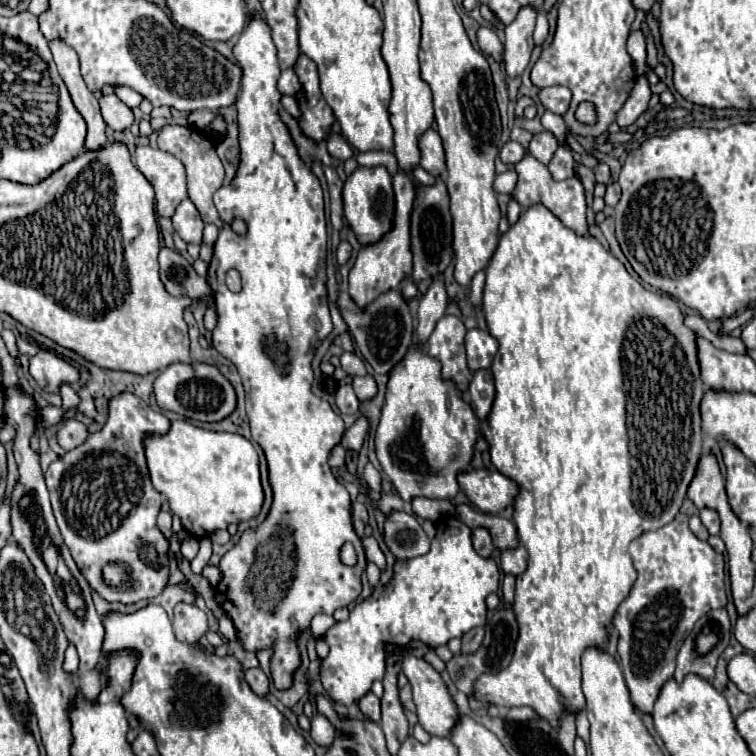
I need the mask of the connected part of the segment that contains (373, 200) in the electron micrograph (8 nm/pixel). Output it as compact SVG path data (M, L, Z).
M384 165L376 167L358 167L346 181L342 191L344 215L354 229L360 243L372 243L380 239L392 227L392 211L394 211L394 191L392 177Z

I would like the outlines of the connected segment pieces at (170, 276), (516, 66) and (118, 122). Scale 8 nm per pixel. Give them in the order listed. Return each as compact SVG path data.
M166 245L160 247L158 253L160 263L160 279L170 295L186 295L192 299L198 299L206 293L210 293L210 287L204 277L198 277L192 265L174 249L168 249Z
M522 7L518 17L510 23L504 25L504 69L510 77L522 75L522 71L528 67L534 41L532 41L532 31L534 31L534 21L536 21L536 9L534 7Z
M114 93L100 97L100 109L102 109L104 121L106 121L114 131L130 129L132 123L134 123L134 113L132 113L132 109L130 109L124 101L120 101Z

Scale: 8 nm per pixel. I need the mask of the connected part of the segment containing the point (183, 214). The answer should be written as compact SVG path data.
M184 199L178 207L176 213L172 217L174 229L176 233L186 241L186 243L194 243L200 245L202 243L202 231L204 231L204 221L196 209L196 205L192 205L190 199Z

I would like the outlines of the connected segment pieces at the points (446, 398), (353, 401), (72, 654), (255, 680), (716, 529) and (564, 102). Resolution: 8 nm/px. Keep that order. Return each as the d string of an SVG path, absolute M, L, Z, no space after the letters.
M412 345L400 365L396 365L390 373L386 403L382 407L382 417L376 431L376 455L396 493L404 501L412 501L414 497L452 499L460 491L456 475L460 471L466 471L474 443L478 439L478 431L480 427L472 413L472 407L460 397L454 383L440 379L440 363L422 353L422 347Z
M350 384L340 385L335 391L334 397L338 409L346 415L356 413L360 407L360 401L358 401L358 397L356 397L356 393Z
M68 645L66 655L64 655L64 671L76 675L76 661L78 661L78 653L76 653L74 645Z
M248 669L246 671L246 681L250 685L250 689L260 695L266 697L268 695L268 687L270 687L270 679L264 675L262 669Z
M702 509L700 511L700 519L704 523L704 527L708 529L710 535L718 535L720 533L720 519L718 519L718 513L712 511L712 509Z
M552 85L552 87L544 87L538 91L538 99L540 103L550 109L550 111L566 111L572 99L572 93L568 87L562 85Z

